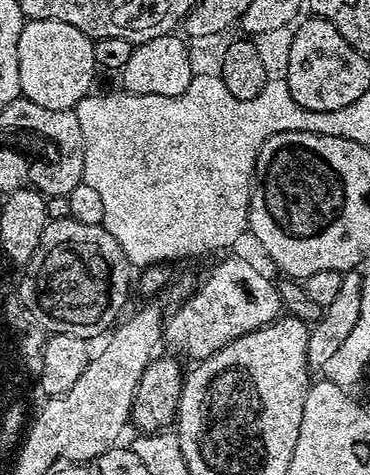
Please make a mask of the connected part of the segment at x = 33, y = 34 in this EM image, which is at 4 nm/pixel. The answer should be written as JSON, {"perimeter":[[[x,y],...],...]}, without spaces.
{"perimeter":[[[41,19],[28,21],[21,31],[21,39],[17,39],[17,71],[21,71],[20,94],[26,100],[50,109],[74,109],[81,98],[92,92],[91,80],[97,74],[97,66],[93,59],[94,40],[86,37],[77,27],[69,27],[69,23],[57,23],[57,19]]]}

